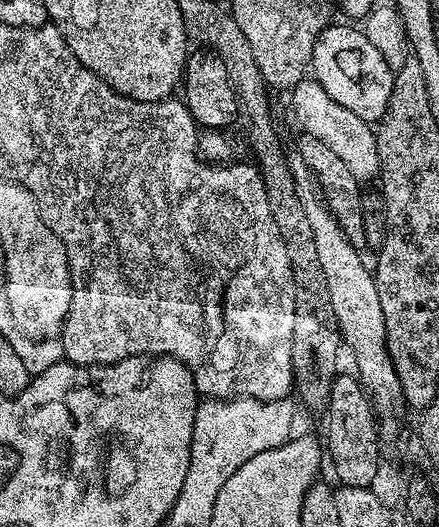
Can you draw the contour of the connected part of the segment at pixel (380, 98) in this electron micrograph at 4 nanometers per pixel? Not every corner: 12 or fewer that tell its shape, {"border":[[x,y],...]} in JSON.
{"border":[[330,23],[312,76],[347,111],[381,120],[394,70],[352,24]]}

